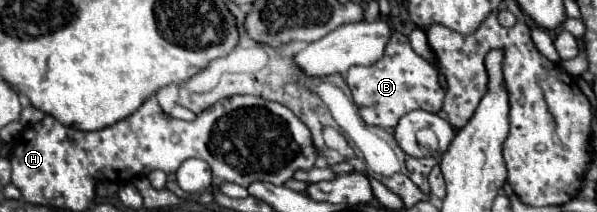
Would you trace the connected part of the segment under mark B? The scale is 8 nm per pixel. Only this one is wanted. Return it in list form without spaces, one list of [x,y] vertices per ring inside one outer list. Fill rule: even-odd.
[[[399,32],[391,36],[385,54],[379,62],[375,62],[373,66],[353,66],[347,72],[345,80],[351,88],[361,118],[369,126],[379,128],[395,128],[399,118],[411,110],[439,112],[445,98],[445,90],[439,84],[435,66],[419,54],[415,54],[415,50],[409,44],[409,38]]]

